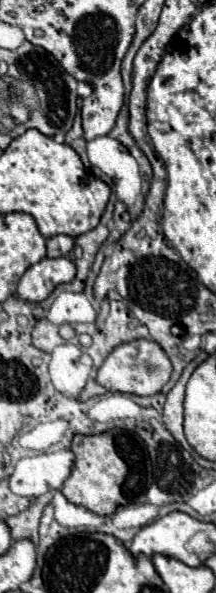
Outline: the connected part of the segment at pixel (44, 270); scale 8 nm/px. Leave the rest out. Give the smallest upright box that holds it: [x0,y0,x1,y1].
[17,257,75,303]

